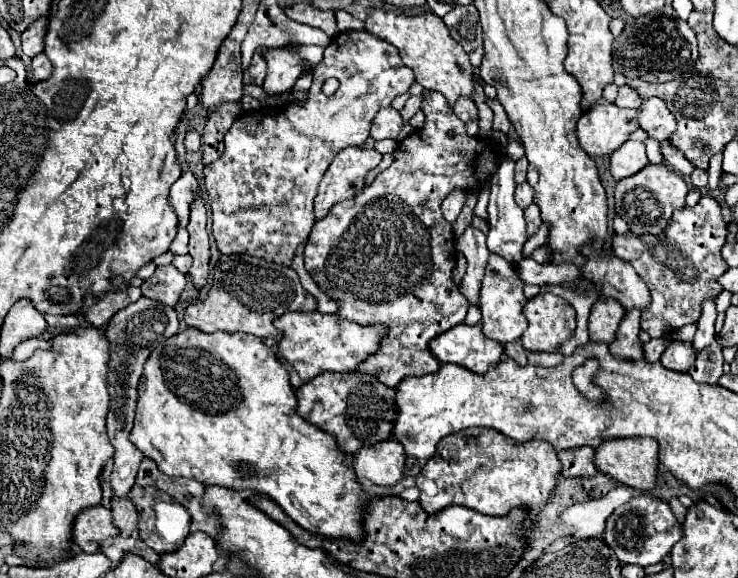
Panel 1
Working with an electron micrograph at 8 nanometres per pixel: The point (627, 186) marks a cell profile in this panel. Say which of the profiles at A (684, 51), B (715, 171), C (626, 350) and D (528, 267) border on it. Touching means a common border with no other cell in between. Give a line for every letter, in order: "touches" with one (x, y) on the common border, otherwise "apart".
A: apart
B: apart
C: apart
D: apart

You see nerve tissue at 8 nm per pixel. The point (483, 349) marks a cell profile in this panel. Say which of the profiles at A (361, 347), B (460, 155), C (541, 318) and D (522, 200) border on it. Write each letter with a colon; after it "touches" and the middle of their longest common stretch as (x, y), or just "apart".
A: apart
B: touches (435, 337)
C: apart
D: apart

